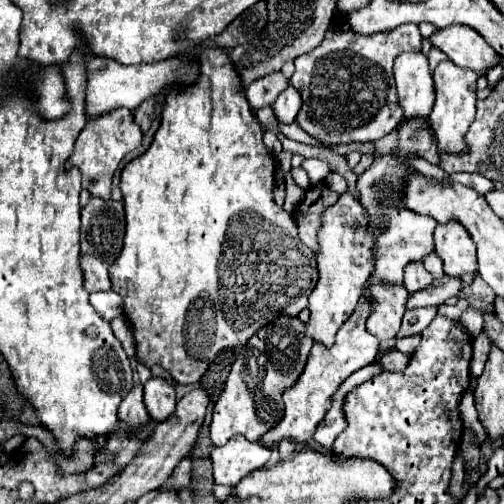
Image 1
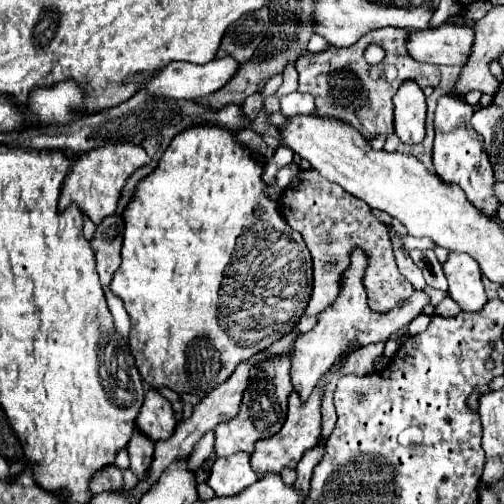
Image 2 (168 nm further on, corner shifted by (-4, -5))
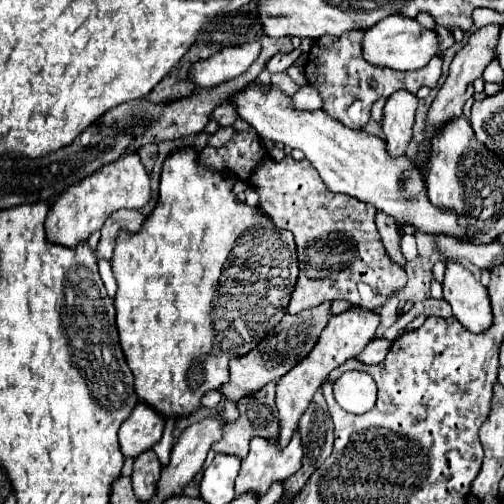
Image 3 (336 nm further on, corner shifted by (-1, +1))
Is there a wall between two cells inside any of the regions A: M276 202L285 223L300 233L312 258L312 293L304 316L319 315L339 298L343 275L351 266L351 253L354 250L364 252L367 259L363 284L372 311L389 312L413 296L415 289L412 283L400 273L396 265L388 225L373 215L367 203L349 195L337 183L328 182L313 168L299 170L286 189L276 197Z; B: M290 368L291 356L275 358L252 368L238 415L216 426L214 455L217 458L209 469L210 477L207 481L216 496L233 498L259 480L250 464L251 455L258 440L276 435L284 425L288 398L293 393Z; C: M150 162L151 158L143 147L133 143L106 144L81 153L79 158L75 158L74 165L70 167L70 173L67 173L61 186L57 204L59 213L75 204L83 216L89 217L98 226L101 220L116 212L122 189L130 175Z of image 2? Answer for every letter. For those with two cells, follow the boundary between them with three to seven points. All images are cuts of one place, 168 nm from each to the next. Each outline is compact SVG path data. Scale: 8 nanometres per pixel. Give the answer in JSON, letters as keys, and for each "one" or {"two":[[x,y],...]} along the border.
{"A":"one","B":{"two":[[250,456],[239,451],[227,456],[217,457]]},"C":"one"}

